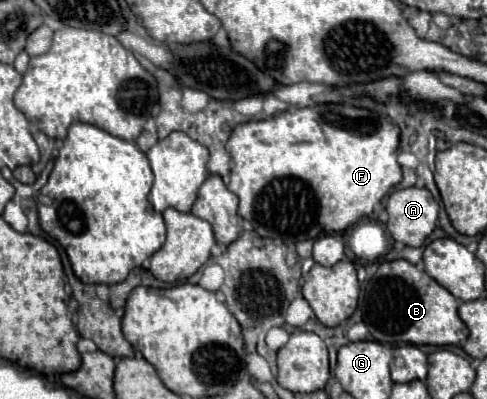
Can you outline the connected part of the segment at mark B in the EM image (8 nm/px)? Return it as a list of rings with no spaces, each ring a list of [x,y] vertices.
[[[406,260],[382,262],[374,278],[364,290],[360,304],[364,324],[374,340],[384,344],[434,344],[452,346],[468,338],[468,328],[458,316],[458,300],[440,284],[436,284],[426,272],[418,270]]]

